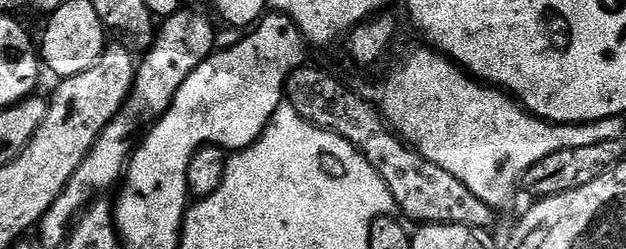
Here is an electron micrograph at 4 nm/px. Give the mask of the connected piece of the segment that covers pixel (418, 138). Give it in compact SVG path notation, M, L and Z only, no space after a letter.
M431 47L423 48L414 50L397 69L390 70L388 78L373 93L370 93L371 100L383 114L384 120L388 122L389 126L405 141L409 142L412 148L418 150L422 155L426 155L426 159L430 159L430 163L438 163L442 167L442 171L450 171L450 175L454 175L454 179L466 183L466 187L470 187L470 191L474 191L474 195L478 195L478 199L482 199L482 203L486 203L493 211L501 211L500 209L506 208L511 203L516 189L518 193L521 188L524 173L530 171L530 167L534 167L534 163L538 163L538 159L546 159L546 155L554 155L554 151L566 151L566 147L587 147L592 142L593 138L588 133L589 126L587 124L554 125L550 121L543 121L540 117L534 117L509 94L495 87L489 87L471 75L466 75L451 57L446 57Z

